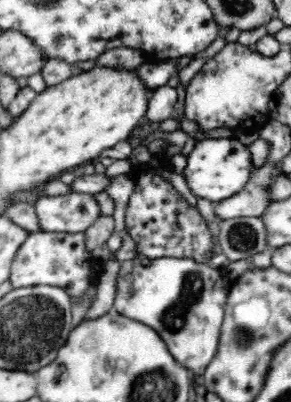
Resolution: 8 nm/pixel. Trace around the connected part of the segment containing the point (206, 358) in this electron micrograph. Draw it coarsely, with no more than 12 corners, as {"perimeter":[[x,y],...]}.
{"perimeter":[[188,258],[120,265],[112,311],[154,328],[203,374],[224,270]]}

